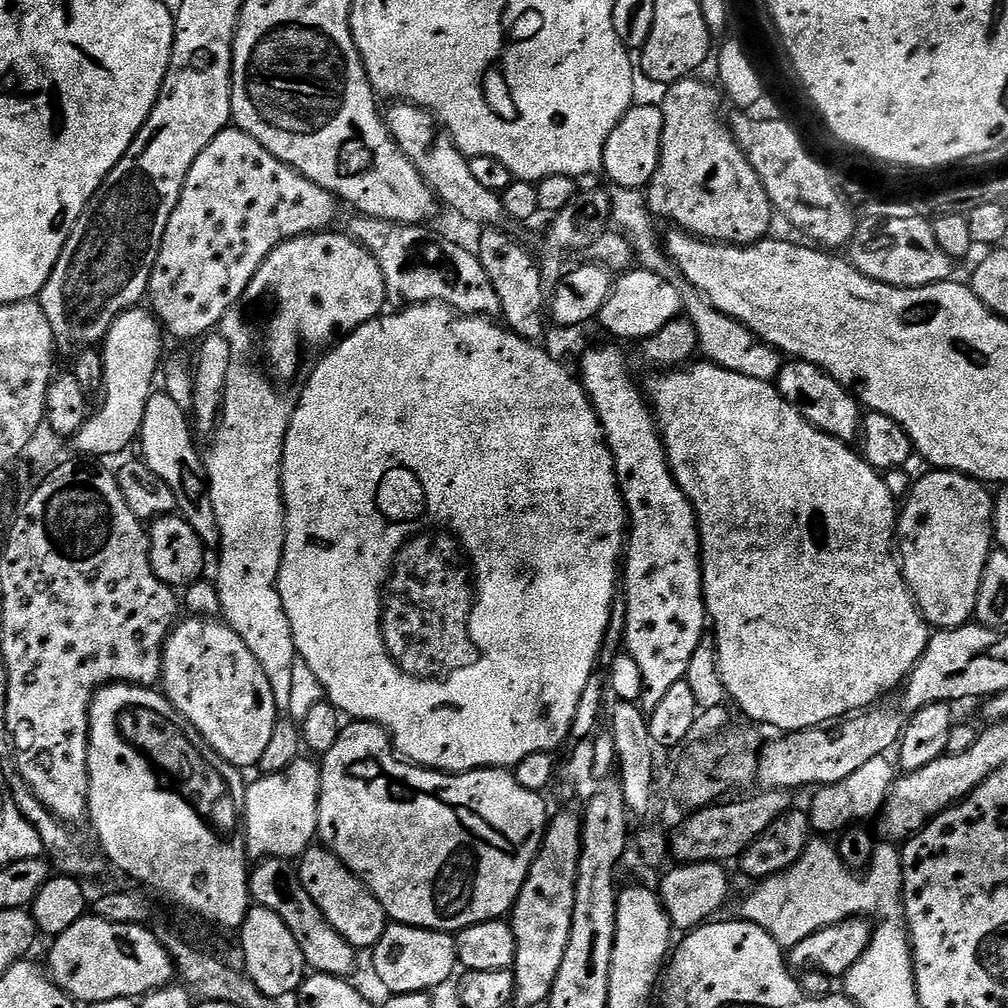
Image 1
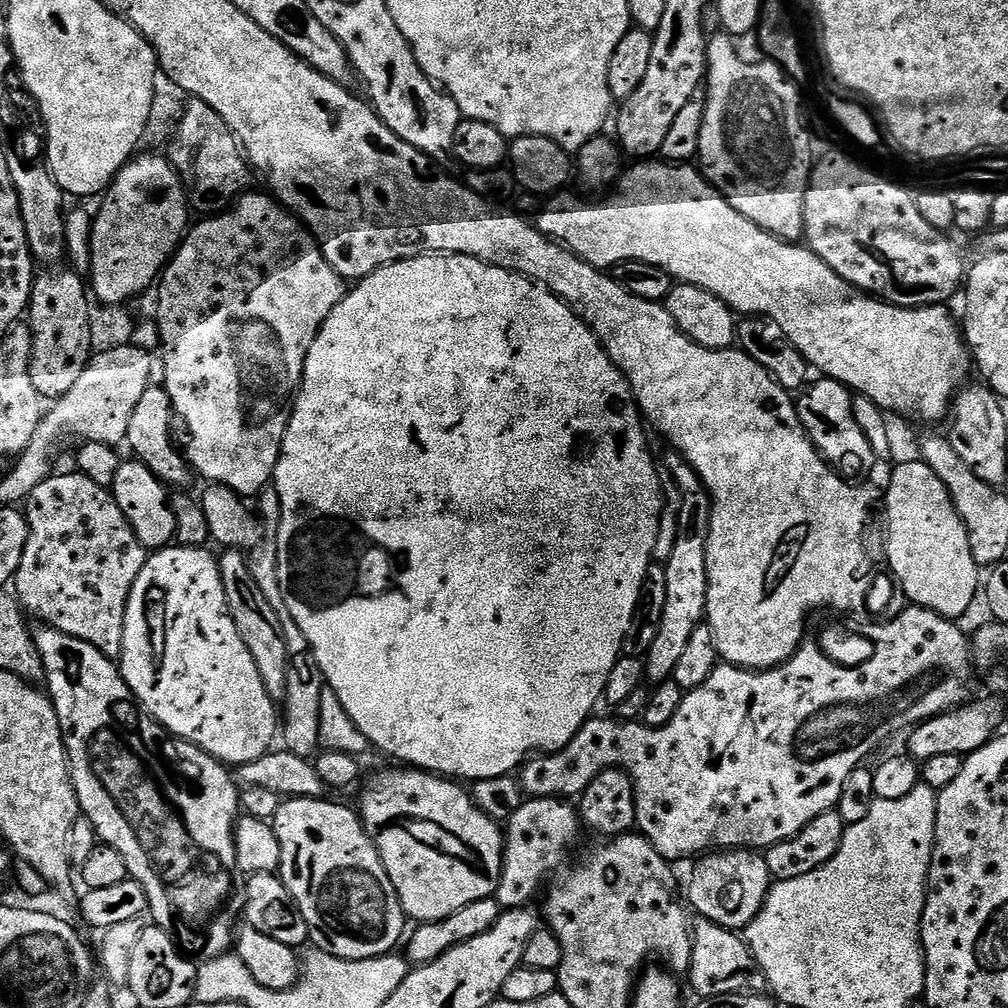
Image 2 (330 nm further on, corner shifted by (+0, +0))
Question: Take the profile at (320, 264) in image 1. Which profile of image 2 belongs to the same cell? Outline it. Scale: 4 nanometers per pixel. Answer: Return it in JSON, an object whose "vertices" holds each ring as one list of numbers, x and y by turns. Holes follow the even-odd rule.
{"vertices":[[251,192,241,195,223,214,201,219,199,221,201,224,196,229,193,227,181,239,174,255,159,277,160,297,156,300,156,324,160,327,160,344,164,347,162,387,169,394,173,413,179,419,180,416,184,419,184,424,192,435,188,440,188,452,186,450,188,467,197,477,200,475,204,482,226,486,237,492,241,498,249,498,248,496,252,495,255,497,273,483,286,426,292,417,290,405,293,403,301,380,304,379,304,367,306,358,310,354,310,346,314,346,314,338,318,338,326,318,330,318,334,306,342,302,346,291,344,277,339,276,334,266,330,266,330,262,326,262,320,245,299,219,285,211,271,195,259,196,258,193]]}

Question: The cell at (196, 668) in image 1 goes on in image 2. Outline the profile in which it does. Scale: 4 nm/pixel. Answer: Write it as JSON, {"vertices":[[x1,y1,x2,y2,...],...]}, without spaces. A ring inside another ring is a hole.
{"vertices":[[169,546,153,551,145,559,142,570,130,590,130,598,126,606,124,637,118,657,118,667,124,676,124,681,130,686,133,697,138,701,139,707,157,724,162,725,178,739,188,740,191,744,199,746,203,752,209,752,215,760,228,766,239,766,262,758,273,747,272,739,275,736,277,739,278,736,278,708,262,682,262,674,258,674,258,666,254,666,254,658,250,658,250,650,246,650,246,642,242,642,242,634,238,634,238,626,234,626,234,618,226,602,226,590,222,590,219,559,215,555,211,556,208,551,207,547]]}

